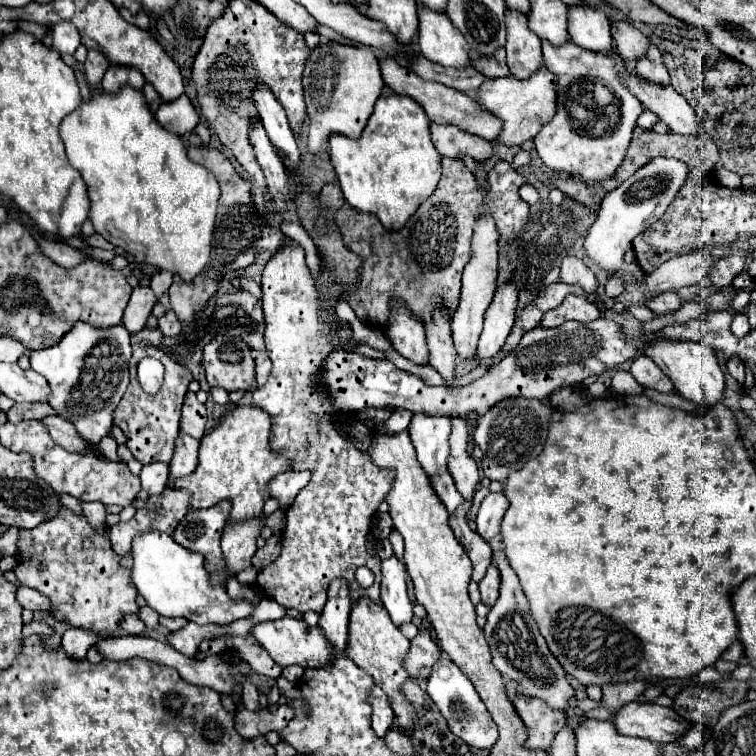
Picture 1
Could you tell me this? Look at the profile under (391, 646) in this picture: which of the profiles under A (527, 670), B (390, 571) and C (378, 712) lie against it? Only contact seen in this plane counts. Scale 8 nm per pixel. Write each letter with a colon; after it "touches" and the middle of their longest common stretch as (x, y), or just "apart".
A: apart
B: touches (389, 617)
C: touches (389, 701)

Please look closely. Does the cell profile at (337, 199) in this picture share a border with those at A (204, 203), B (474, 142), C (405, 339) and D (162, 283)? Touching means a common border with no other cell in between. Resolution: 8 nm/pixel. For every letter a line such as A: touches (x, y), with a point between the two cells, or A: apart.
A: apart
B: touches (449, 157)
C: touches (407, 308)
D: apart

